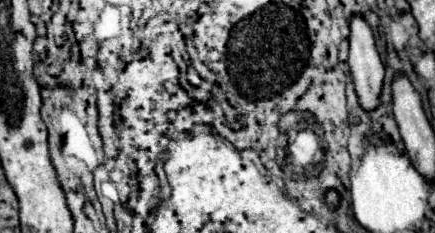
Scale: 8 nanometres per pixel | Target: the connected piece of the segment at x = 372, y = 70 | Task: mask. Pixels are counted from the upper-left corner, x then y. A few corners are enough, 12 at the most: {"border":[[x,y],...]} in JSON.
{"border":[[362,16],[350,24],[348,66],[362,110],[378,108],[384,66]]}

